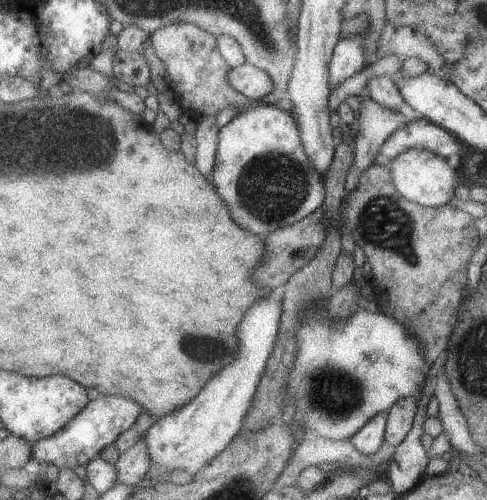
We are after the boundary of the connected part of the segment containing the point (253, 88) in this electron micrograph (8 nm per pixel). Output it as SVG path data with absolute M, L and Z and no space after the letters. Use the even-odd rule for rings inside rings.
M247 61L240 66L231 68L228 83L248 99L256 101L269 95L275 89L272 78L265 71L254 67Z

